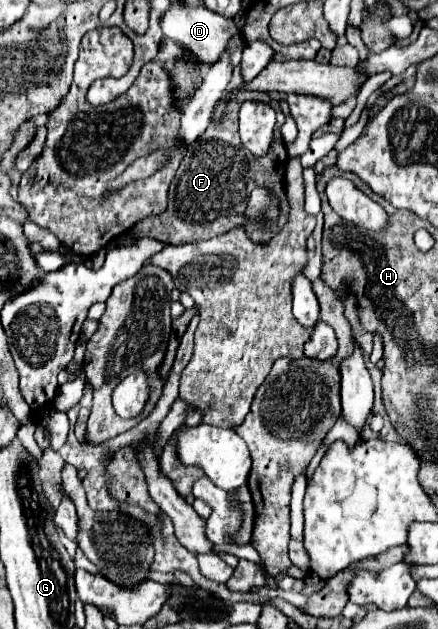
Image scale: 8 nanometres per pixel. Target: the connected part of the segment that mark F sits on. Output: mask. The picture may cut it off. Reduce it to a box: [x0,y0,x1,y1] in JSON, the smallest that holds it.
[127,90,287,244]

